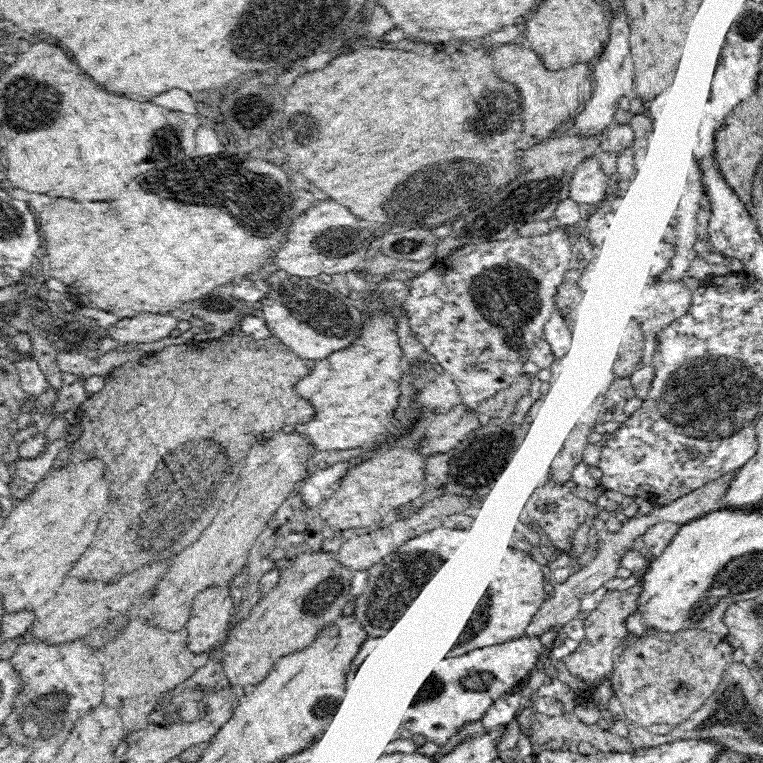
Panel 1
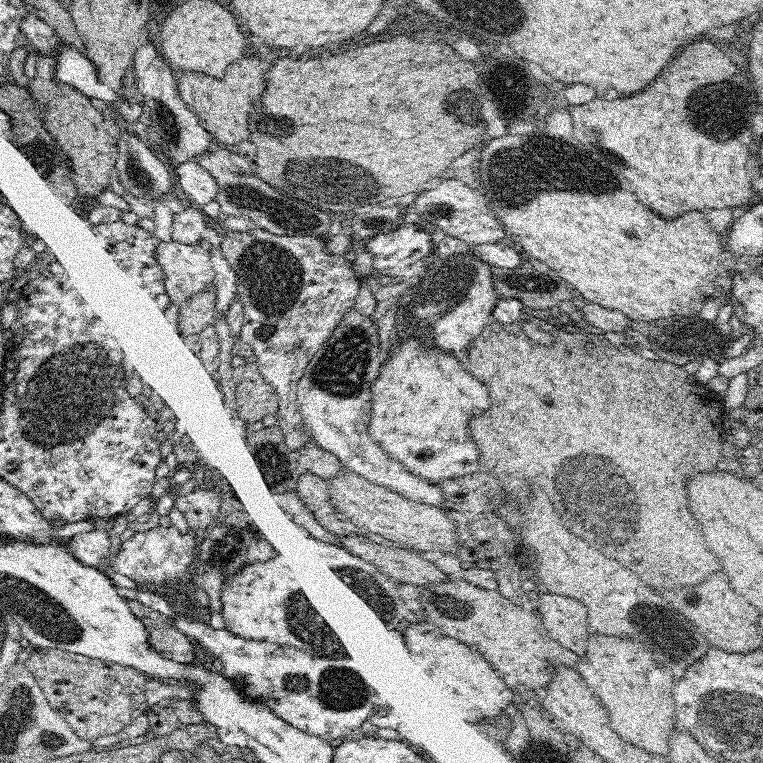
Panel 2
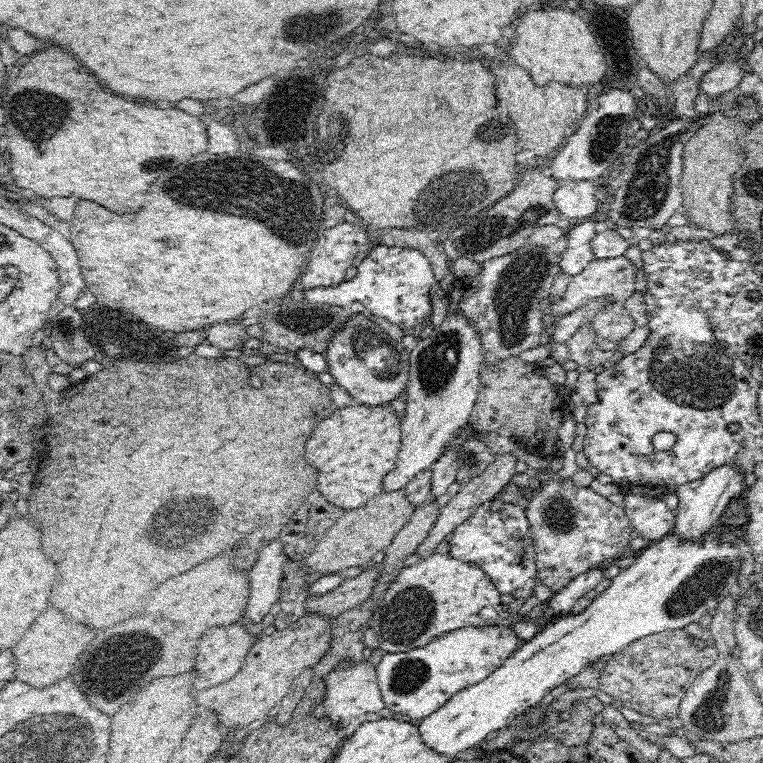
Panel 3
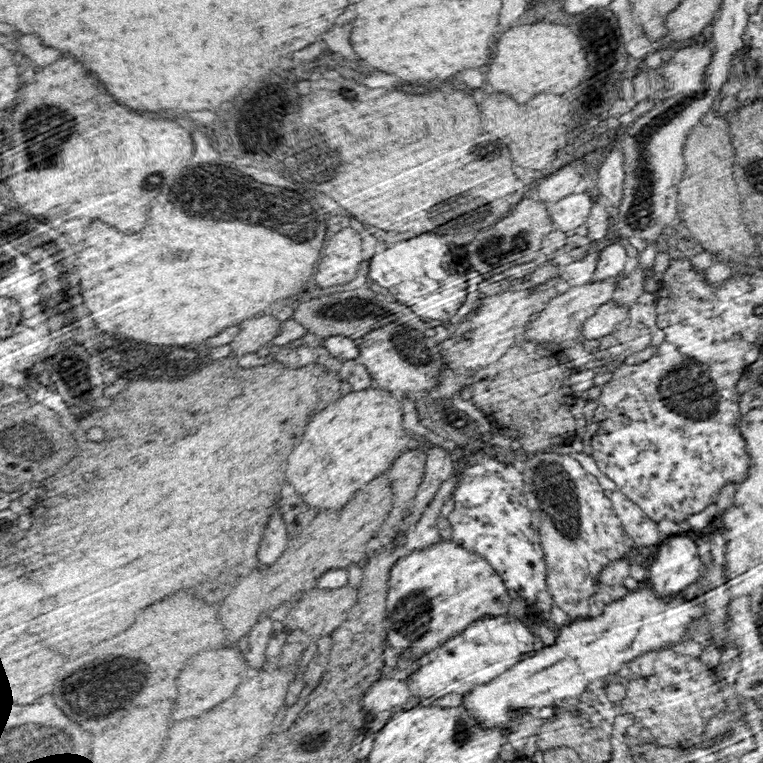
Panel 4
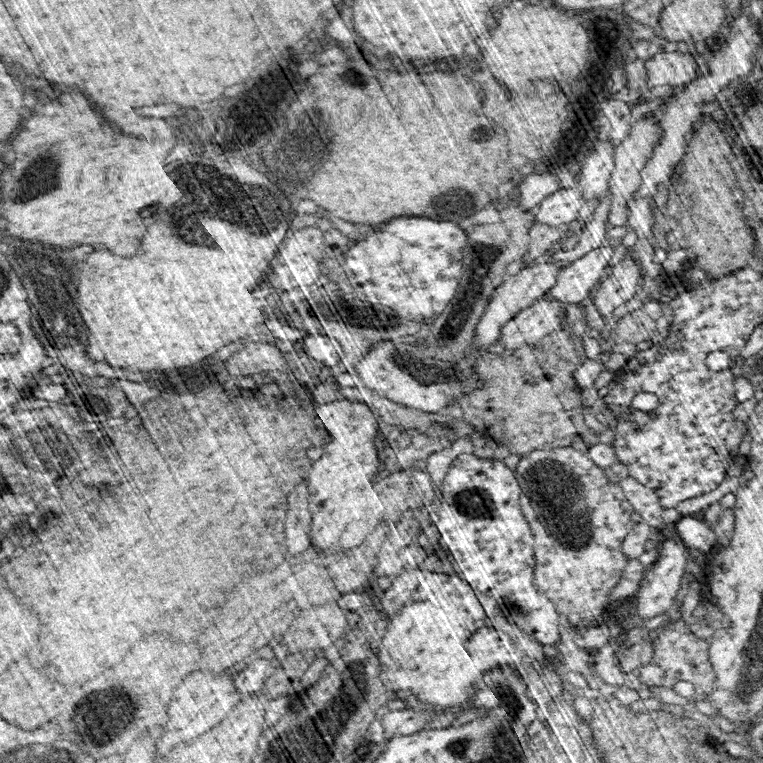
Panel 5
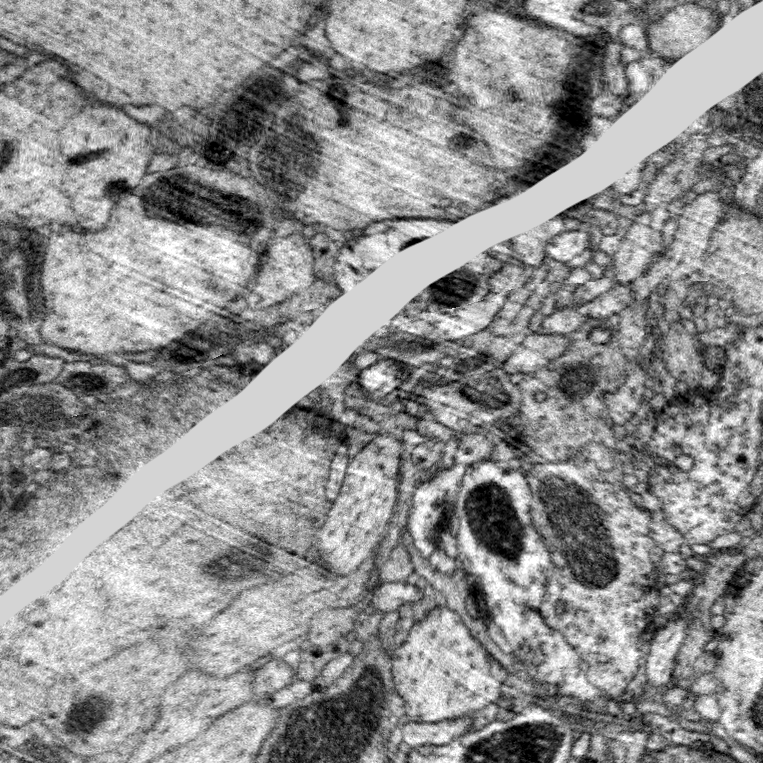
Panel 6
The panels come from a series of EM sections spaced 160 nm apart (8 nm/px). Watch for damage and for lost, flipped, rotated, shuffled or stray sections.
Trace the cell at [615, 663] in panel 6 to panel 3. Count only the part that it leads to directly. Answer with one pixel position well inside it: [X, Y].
[573, 530]

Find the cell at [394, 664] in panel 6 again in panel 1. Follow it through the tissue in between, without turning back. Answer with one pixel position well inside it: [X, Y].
[490, 594]

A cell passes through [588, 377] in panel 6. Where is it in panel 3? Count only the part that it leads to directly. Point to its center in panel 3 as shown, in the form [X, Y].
[516, 400]

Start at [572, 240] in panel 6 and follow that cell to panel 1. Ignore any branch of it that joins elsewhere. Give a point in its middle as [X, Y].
[587, 185]

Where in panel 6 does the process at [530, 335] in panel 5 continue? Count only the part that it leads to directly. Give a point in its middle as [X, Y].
[536, 350]

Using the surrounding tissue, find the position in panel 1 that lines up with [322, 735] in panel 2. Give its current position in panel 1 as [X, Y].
[454, 734]

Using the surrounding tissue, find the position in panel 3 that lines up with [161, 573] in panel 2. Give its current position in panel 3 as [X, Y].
[575, 550]

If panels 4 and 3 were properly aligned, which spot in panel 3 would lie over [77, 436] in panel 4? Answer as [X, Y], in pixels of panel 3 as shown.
[70, 411]

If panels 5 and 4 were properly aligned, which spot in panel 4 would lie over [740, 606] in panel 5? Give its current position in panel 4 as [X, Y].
[734, 645]

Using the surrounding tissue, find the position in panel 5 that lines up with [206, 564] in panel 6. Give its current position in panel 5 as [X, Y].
[180, 571]

